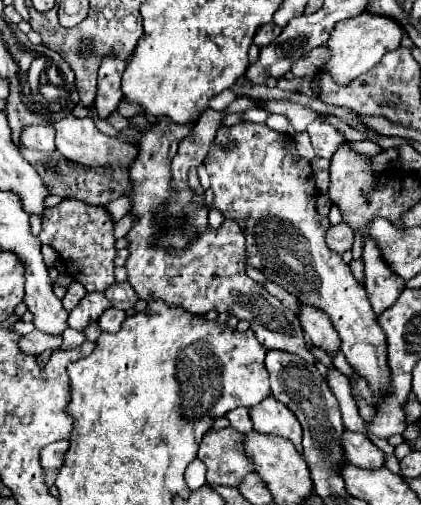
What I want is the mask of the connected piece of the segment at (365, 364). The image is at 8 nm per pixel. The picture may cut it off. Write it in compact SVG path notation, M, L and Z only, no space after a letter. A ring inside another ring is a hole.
M239 122L235 126L221 126L215 138L215 146L211 146L205 168L211 178L211 190L215 194L213 208L219 208L225 218L235 220L245 238L247 238L247 264L259 268L269 280L283 286L287 292L297 296L305 304L313 304L319 310L327 312L335 330L341 336L341 350L351 366L363 372L373 394L383 394L387 388L387 352L385 352L385 334L377 324L377 316L367 300L365 288L353 278L347 264L343 264L341 256L327 248L325 234L329 230L327 216L321 216L315 210L317 188L311 172L311 164L299 164L299 154L295 150L295 142L287 134L279 134L271 130L267 124L255 122ZM237 142L231 152L223 152L219 144Z

